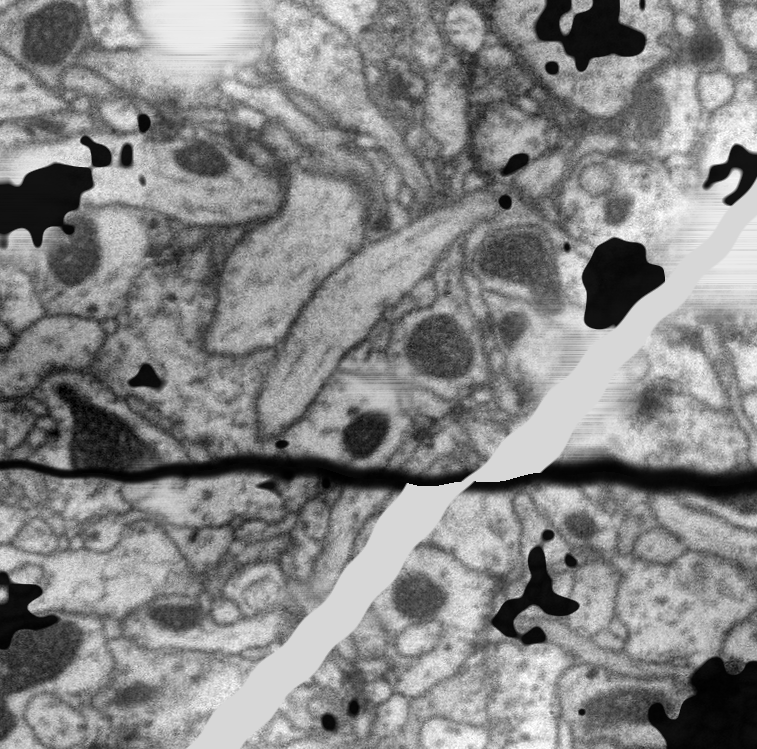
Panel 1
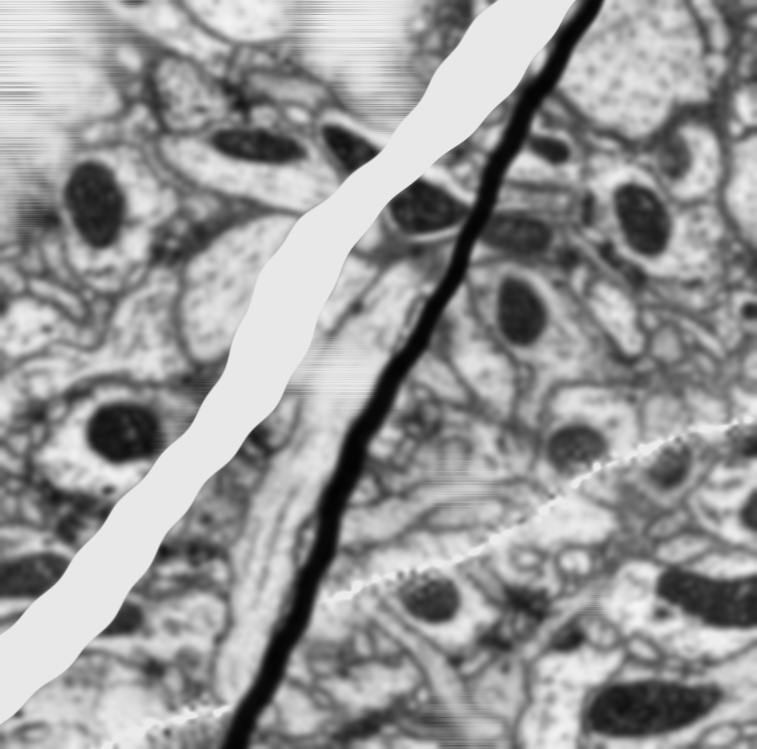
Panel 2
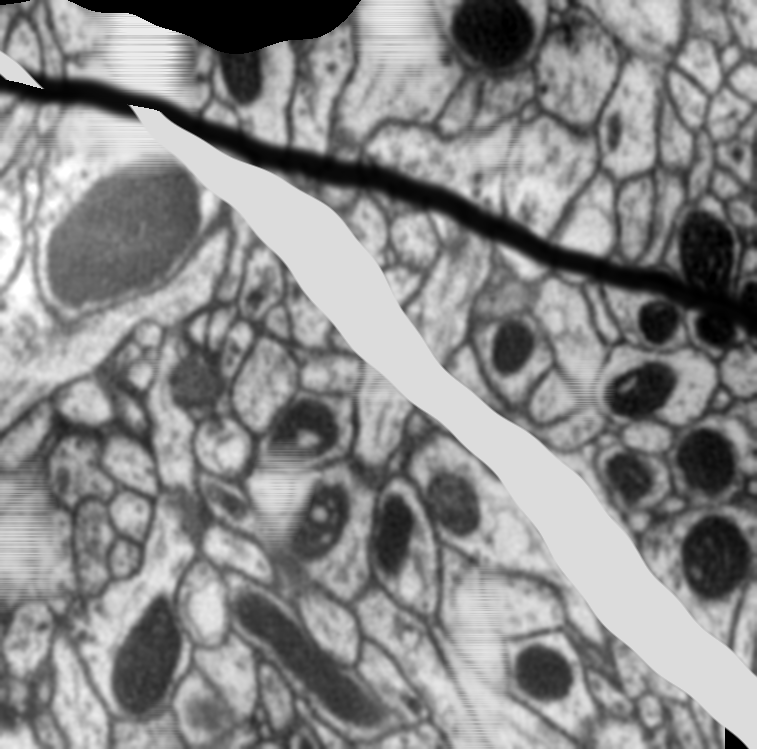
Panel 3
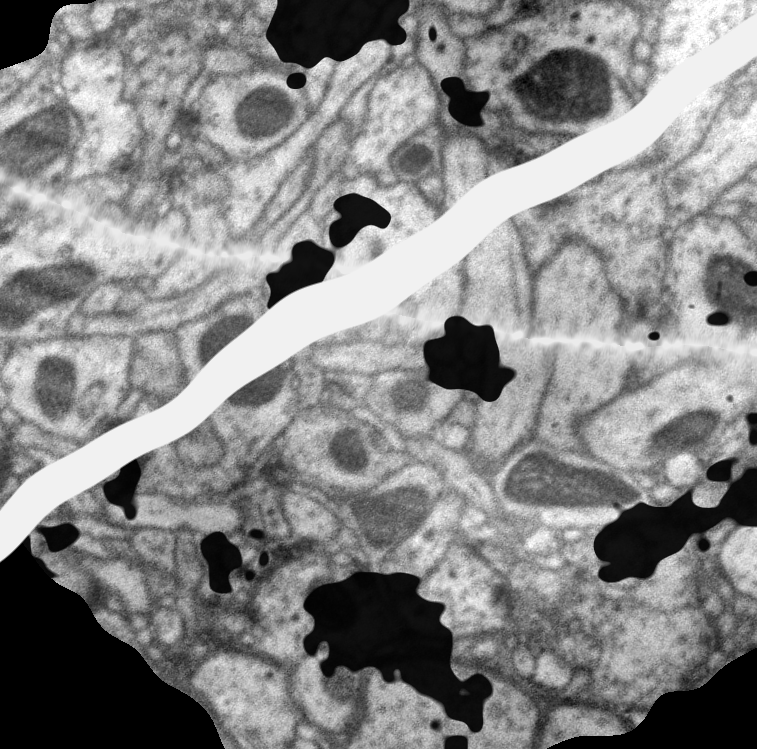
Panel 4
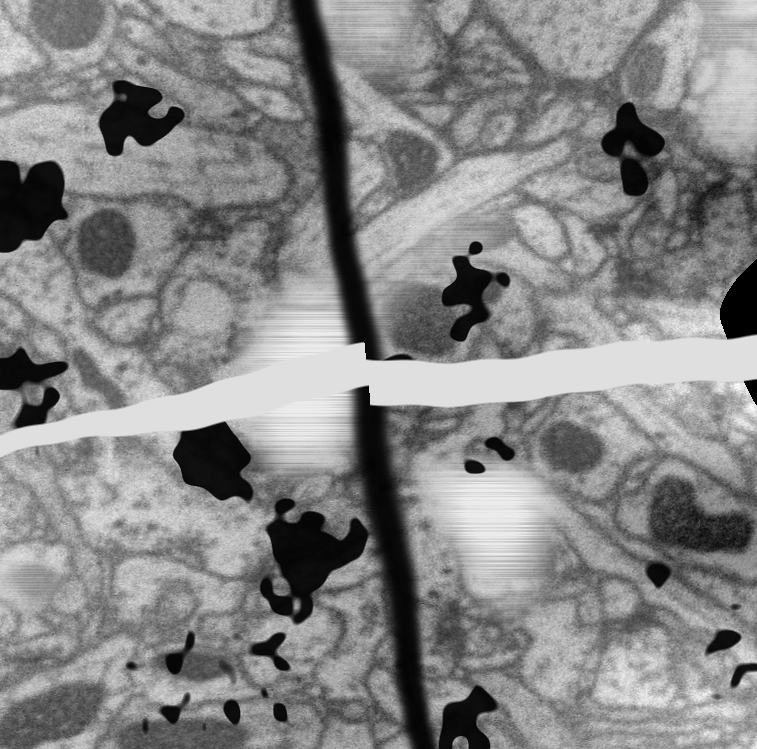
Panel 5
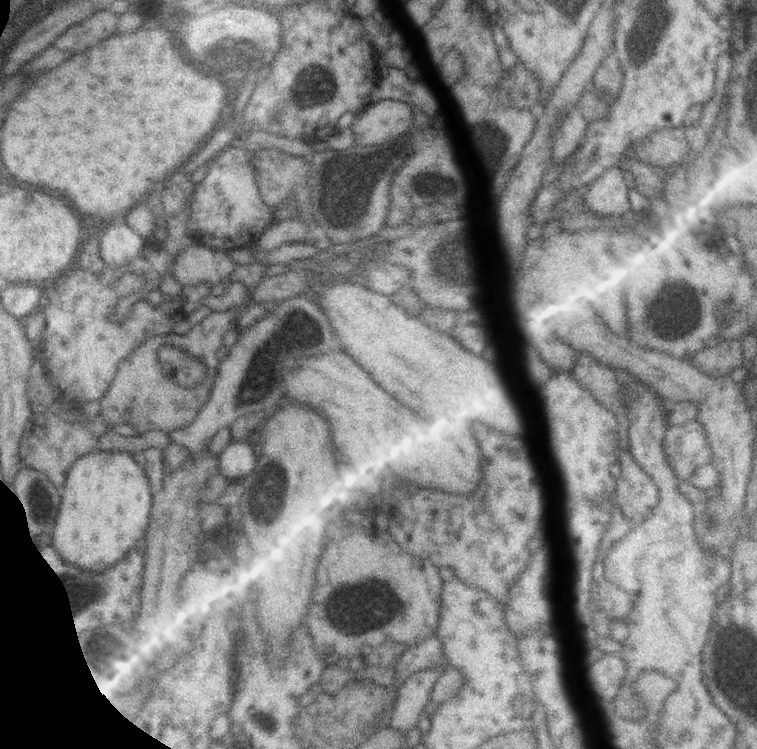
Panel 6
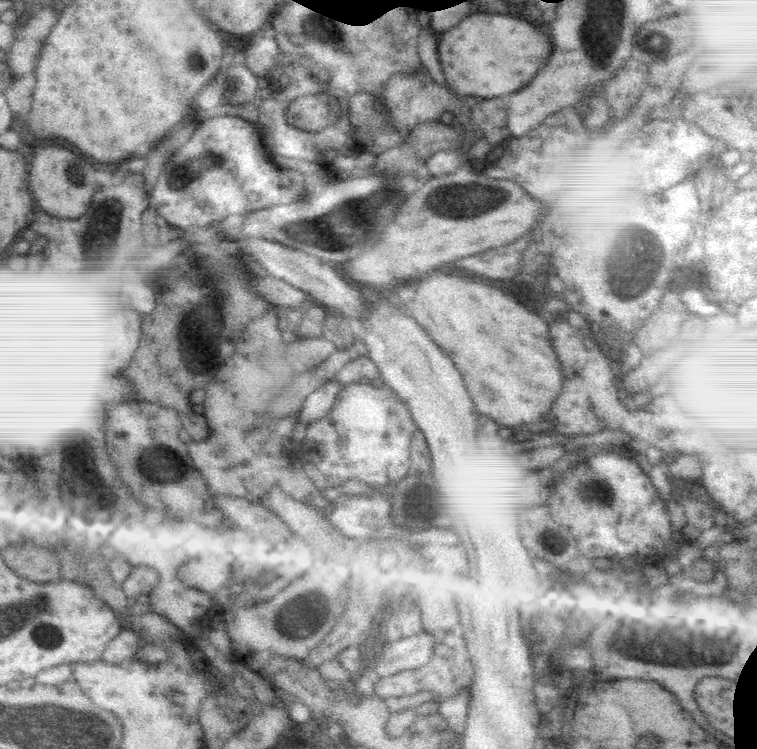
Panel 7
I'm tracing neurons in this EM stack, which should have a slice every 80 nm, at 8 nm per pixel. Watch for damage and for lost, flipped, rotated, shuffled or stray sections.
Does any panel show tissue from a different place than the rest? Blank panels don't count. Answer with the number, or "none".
3

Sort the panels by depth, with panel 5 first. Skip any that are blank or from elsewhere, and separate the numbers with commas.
5, 1, 6, 4, 2, 7

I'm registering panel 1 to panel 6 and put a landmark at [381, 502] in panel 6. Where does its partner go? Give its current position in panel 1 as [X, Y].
[181, 261]

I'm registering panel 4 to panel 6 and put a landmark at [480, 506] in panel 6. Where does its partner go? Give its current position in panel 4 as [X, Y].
[590, 239]

